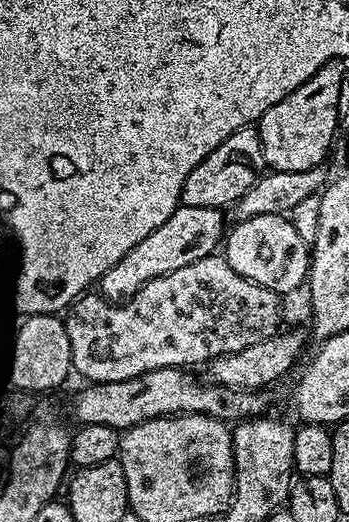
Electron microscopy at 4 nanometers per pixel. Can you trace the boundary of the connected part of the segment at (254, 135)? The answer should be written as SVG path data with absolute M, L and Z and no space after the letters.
M249 125L238 129L218 149L214 149L194 169L190 169L190 177L186 177L186 185L182 187L180 201L186 207L219 207L231 208L245 193L265 174L264 150L260 140L260 132Z

